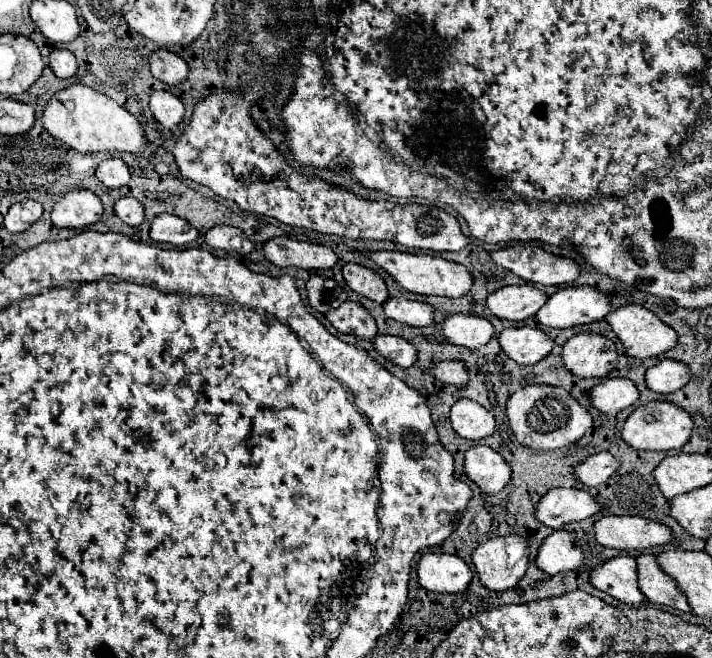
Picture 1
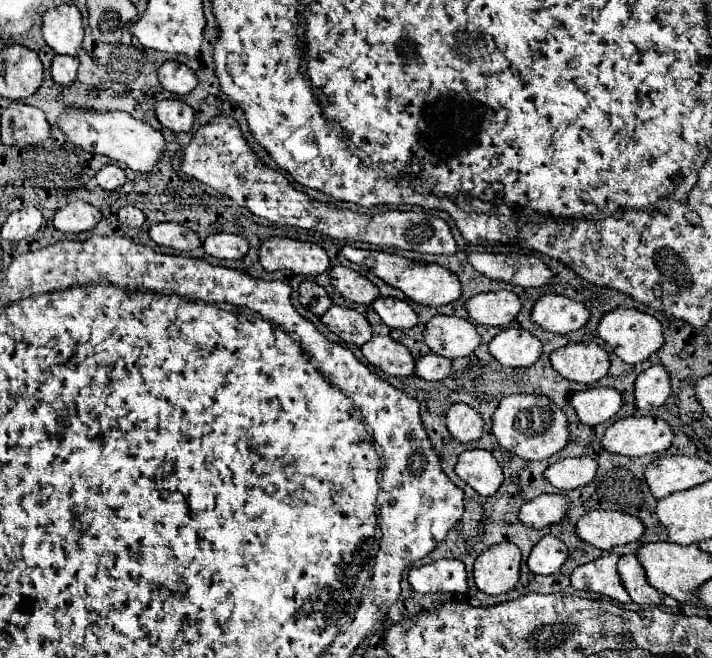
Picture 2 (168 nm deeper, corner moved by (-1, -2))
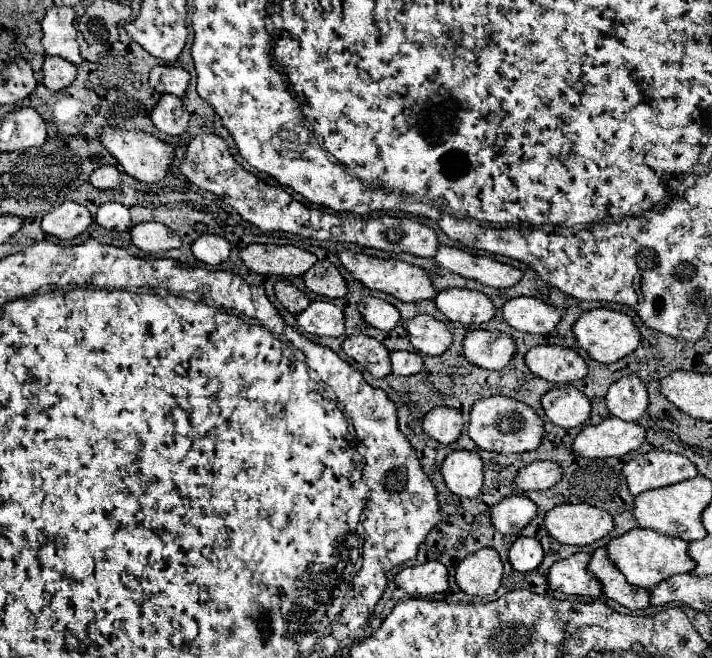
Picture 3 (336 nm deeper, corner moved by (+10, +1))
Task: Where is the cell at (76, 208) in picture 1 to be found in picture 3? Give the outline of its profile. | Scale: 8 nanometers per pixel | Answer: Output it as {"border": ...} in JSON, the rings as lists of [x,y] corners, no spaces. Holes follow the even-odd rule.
{"border":[[[64,202],[52,208],[42,218],[42,230],[60,240],[72,240],[92,224],[92,214],[86,206],[76,202]]]}

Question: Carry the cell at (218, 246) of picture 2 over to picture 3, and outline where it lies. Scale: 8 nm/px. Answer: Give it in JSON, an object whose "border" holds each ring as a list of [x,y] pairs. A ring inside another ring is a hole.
{"border":[[[204,234],[200,236],[194,244],[192,244],[192,254],[196,260],[216,266],[220,262],[224,262],[230,254],[230,244],[222,238],[222,236],[214,236],[214,234]]]}

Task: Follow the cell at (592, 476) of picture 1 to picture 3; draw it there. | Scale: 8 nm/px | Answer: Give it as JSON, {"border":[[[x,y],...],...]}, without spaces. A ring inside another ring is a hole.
{"border":[[[532,462],[524,466],[512,486],[514,492],[532,492],[532,490],[546,490],[554,486],[562,478],[562,468],[556,462]]]}

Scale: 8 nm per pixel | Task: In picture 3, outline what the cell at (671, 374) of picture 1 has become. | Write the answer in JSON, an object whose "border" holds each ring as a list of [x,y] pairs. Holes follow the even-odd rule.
{"border":[[[626,376],[608,388],[604,400],[612,416],[634,422],[644,414],[648,406],[648,392],[636,376]]]}

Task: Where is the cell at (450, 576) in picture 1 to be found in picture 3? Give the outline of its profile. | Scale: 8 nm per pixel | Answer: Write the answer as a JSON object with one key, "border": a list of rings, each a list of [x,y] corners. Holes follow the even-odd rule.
{"border":[[[424,562],[400,570],[394,582],[414,596],[442,594],[448,588],[448,570],[440,562]]]}

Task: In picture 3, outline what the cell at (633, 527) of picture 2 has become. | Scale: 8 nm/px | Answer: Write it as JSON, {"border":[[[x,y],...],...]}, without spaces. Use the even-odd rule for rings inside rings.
{"border":[[[560,504],[544,516],[546,532],[560,544],[586,546],[612,532],[612,516],[588,504]]]}

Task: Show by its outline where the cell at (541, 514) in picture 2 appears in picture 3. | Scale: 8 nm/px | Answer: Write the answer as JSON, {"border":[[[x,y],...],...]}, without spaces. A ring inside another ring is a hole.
{"border":[[[524,494],[502,498],[500,504],[490,508],[490,524],[500,534],[518,534],[534,516],[536,504]]]}

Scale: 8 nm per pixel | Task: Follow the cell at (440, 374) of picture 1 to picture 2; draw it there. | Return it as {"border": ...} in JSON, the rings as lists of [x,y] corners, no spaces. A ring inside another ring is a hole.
{"border":[[[429,353],[421,359],[415,361],[415,375],[427,381],[443,381],[447,379],[451,373],[451,359],[437,355],[437,353]]]}

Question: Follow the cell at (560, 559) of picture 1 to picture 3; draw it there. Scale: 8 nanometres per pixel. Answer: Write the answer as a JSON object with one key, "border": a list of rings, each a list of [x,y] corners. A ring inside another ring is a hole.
{"border":[[[518,536],[508,548],[508,560],[516,572],[530,572],[540,566],[544,550],[536,538]]]}

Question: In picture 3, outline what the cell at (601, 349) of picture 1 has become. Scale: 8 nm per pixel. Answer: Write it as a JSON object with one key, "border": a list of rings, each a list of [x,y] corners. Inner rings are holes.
{"border":[[[534,346],[524,362],[534,376],[554,384],[570,384],[588,374],[586,362],[574,350],[562,346]]]}

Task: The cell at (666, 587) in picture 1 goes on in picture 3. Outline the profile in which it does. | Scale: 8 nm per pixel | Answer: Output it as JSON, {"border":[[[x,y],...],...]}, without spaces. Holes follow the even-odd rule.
{"border":[[[596,548],[592,552],[588,572],[600,582],[604,596],[608,596],[610,600],[622,604],[624,608],[640,610],[640,608],[650,606],[648,590],[628,584],[624,574],[620,574],[616,570],[616,566],[612,566],[612,562],[608,562],[608,556],[606,556],[604,548]]]}

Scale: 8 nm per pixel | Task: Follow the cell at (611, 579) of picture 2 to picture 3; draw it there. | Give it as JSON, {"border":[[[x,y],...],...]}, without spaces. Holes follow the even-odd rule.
{"border":[[[574,554],[570,558],[554,562],[548,570],[548,588],[574,596],[598,598],[602,590],[596,578],[590,578],[592,574],[586,570],[588,558],[590,554]]]}

